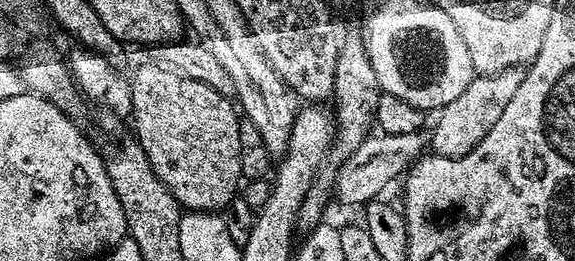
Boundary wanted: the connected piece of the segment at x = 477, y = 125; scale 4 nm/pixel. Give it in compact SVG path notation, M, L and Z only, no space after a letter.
M513 66L504 72L471 77L468 88L464 88L464 92L460 92L452 104L437 111L434 132L428 136L429 149L445 158L459 158L472 152L472 148L476 148L476 144L480 144L480 140L492 132L496 120L500 120L512 96L516 96L516 88L520 88L525 75L525 69Z

